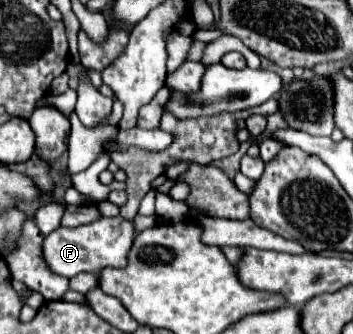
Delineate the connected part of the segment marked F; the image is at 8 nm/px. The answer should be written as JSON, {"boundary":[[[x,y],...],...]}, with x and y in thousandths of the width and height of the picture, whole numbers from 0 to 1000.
{"boundary":[[[292,647],[258,671],[235,671],[218,683],[184,683],[184,677],[161,683],[139,707],[127,707],[122,766],[156,820],[190,832],[207,832],[229,814],[280,820],[303,796],[320,802],[360,796],[377,719],[382,719],[382,671],[371,659],[348,659],[343,647],[320,647],[320,653]]]}

